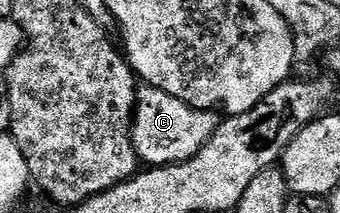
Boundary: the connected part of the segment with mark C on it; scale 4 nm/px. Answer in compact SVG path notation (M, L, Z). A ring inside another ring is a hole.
M141 85L136 91L136 113L132 115L132 143L137 159L148 168L190 161L214 136L218 125L216 116L211 110L195 110L190 104L170 96L170 92Z

